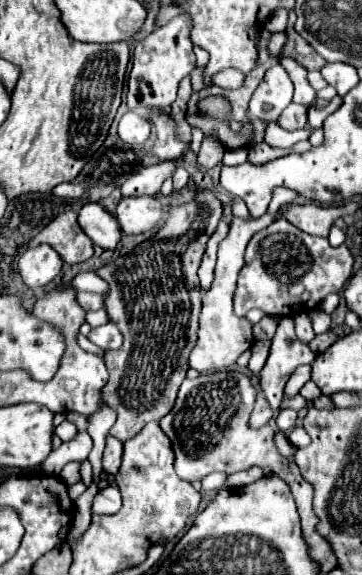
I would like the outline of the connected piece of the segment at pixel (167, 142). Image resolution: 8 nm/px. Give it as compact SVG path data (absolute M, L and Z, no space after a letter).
M165 115L165 121L159 121L159 141L153 147L153 151L161 157L161 159L179 159L191 143L183 143L177 137L177 125L175 121Z

